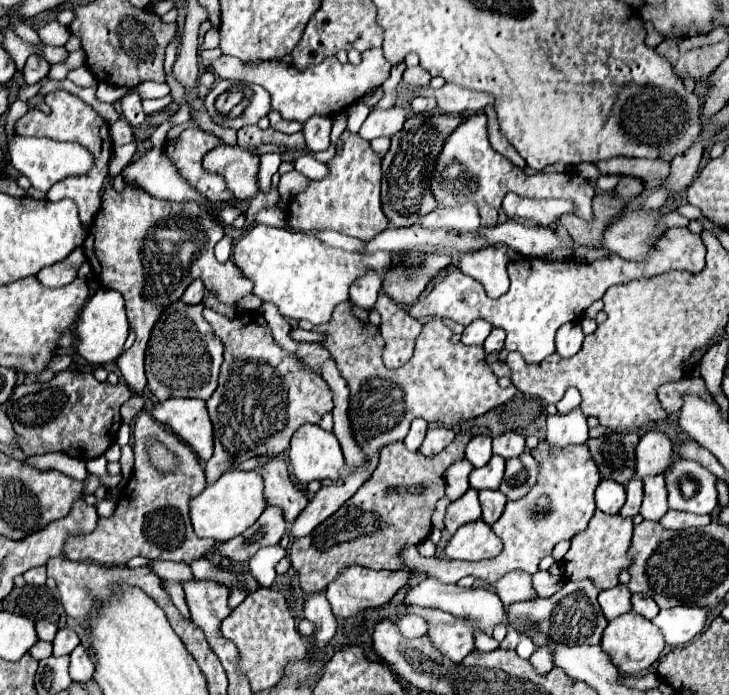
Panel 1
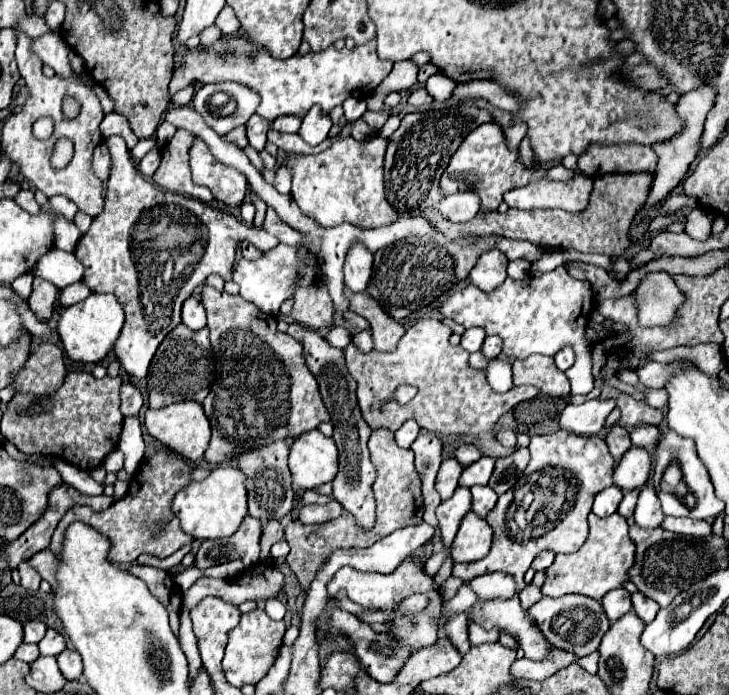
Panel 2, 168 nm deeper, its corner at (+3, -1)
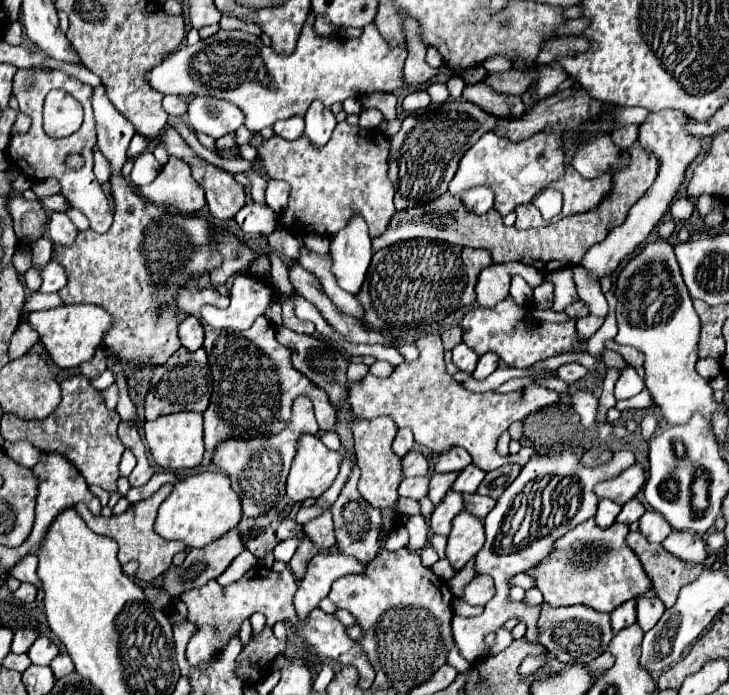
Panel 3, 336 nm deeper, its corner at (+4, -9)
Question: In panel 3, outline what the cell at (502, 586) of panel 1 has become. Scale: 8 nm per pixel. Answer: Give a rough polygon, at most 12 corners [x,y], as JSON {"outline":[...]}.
{"outline":[[476,574],[462,592],[462,600],[484,606],[494,596],[494,582]]}

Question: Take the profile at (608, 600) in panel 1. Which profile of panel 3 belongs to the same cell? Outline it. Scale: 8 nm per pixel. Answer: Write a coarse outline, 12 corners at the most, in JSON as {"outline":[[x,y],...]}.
{"outline":[[636,600],[610,614],[614,634],[636,622]]}

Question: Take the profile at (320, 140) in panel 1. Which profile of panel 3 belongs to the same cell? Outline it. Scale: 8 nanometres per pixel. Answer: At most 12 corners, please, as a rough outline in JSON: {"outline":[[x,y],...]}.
{"outline":[[320,100],[310,104],[304,134],[322,146],[336,118]]}

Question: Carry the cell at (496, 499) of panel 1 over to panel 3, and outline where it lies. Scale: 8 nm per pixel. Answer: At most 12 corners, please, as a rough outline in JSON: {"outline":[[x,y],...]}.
{"outline":[[462,494],[464,510],[484,520],[494,498]]}

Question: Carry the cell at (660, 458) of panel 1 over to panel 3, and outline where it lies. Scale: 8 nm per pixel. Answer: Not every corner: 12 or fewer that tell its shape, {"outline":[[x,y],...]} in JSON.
{"outline":[[636,462],[612,480],[596,484],[596,496],[624,504],[644,486]]}

